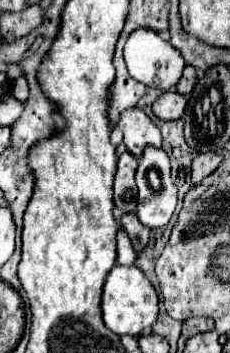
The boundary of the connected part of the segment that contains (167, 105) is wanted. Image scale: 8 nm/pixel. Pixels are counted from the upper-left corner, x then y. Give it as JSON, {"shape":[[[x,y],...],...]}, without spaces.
{"shape":[[[165,91],[153,103],[153,113],[155,113],[155,117],[159,117],[163,121],[175,121],[175,119],[181,119],[185,105],[187,105],[187,99],[183,95],[179,95],[177,91]]]}

